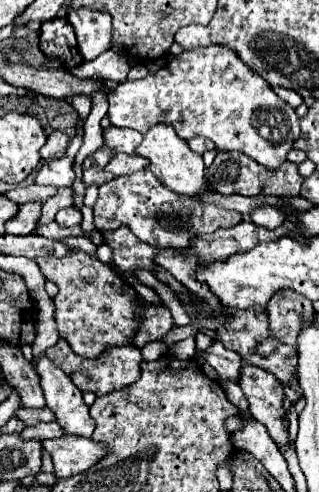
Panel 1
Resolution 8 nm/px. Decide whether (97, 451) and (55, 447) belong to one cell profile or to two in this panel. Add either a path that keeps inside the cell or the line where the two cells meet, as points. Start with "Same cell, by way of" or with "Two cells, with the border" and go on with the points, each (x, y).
Same cell, by way of (64, 443)

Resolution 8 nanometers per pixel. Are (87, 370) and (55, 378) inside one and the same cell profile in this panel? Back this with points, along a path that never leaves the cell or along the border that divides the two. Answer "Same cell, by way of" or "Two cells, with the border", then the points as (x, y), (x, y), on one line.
Two cells, with the border (47, 353), (48, 359), (52, 363), (57, 364), (62, 371), (65, 371), (66, 375), (74, 382), (74, 385), (82, 392)

